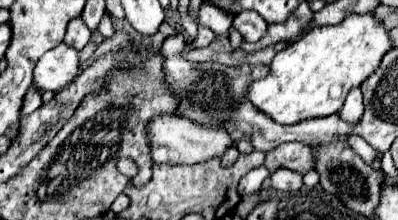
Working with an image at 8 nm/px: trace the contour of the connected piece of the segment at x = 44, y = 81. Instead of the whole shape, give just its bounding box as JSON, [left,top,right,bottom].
[34,44,80,92]

